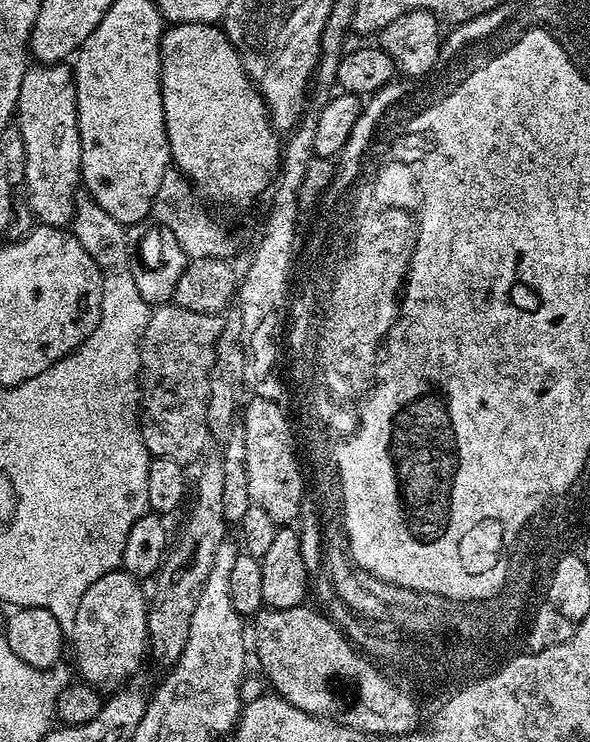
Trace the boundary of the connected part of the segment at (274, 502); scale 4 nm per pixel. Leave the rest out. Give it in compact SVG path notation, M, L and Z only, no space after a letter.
M252 396L243 405L242 425L246 438L246 479L251 503L262 506L262 510L266 510L266 514L270 514L277 525L284 526L301 515L306 487L304 476L300 473L302 460L298 455L294 428L289 413L284 413L280 406L277 401Z

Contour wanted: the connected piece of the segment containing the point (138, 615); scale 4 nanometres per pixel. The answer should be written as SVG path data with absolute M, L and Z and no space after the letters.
M117 570L110 574L102 574L98 582L82 594L82 602L78 602L78 614L74 614L74 630L70 633L70 648L76 651L76 668L80 671L79 679L101 690L123 688L133 679L132 676L140 668L144 656L149 655L148 647L148 606L149 597L144 596L144 588L139 579L129 572Z

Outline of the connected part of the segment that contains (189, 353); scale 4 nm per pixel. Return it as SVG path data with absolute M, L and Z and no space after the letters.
M174 302L149 311L148 325L140 341L138 381L140 437L149 457L161 456L191 466L205 455L204 447L210 444L206 422L210 372L223 329L220 316L194 314L194 310L179 308Z

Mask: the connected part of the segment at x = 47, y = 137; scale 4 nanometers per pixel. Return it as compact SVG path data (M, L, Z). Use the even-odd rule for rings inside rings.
M67 63L25 67L22 86L18 90L14 124L20 129L22 142L26 142L24 187L26 203L33 217L41 224L68 228L72 223L78 189L82 184L82 150L76 77Z

